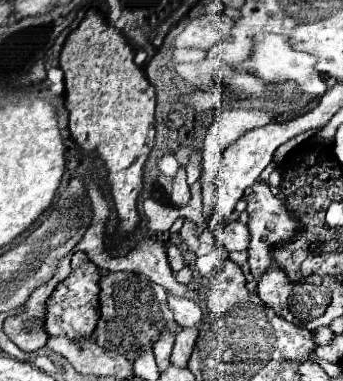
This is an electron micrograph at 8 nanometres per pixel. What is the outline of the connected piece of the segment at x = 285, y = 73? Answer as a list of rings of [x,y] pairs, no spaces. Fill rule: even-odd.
[[[258,34],[258,40],[256,40],[256,46],[254,46],[252,56],[242,66],[238,66],[238,70],[256,74],[264,82],[296,80],[300,84],[302,92],[314,94],[314,96],[316,94],[322,96],[326,92],[326,84],[324,84],[324,80],[320,78],[320,74],[312,66],[314,66],[314,56],[308,56],[304,52],[294,52],[292,46],[288,44],[288,38],[286,36],[280,36],[280,34]]]

